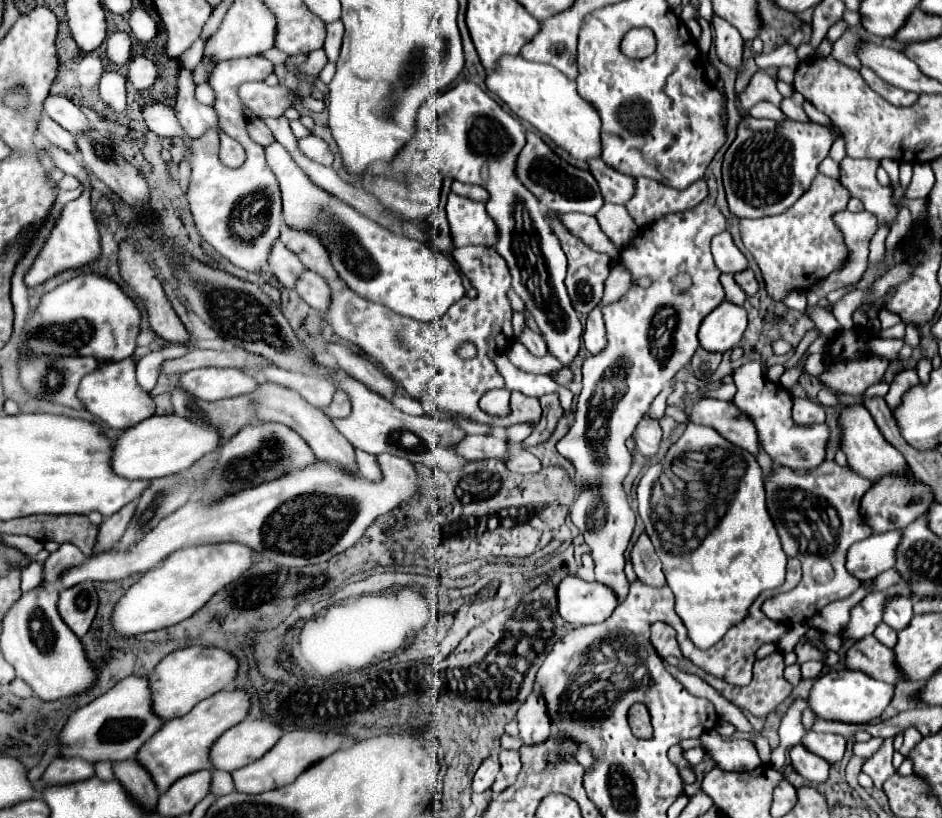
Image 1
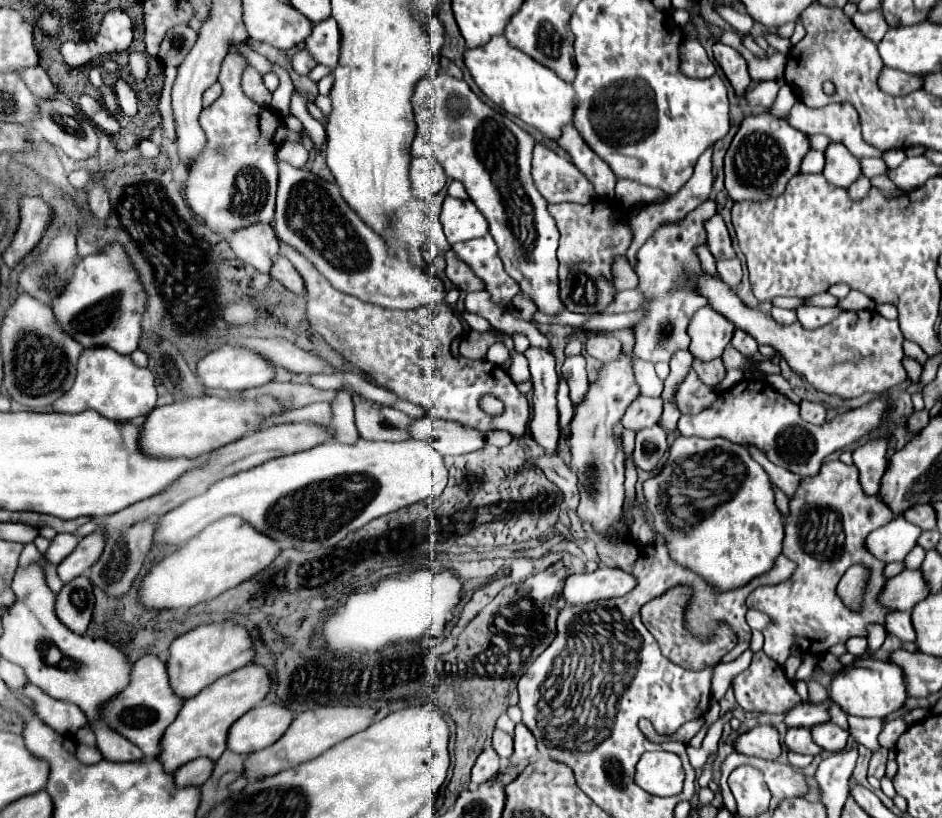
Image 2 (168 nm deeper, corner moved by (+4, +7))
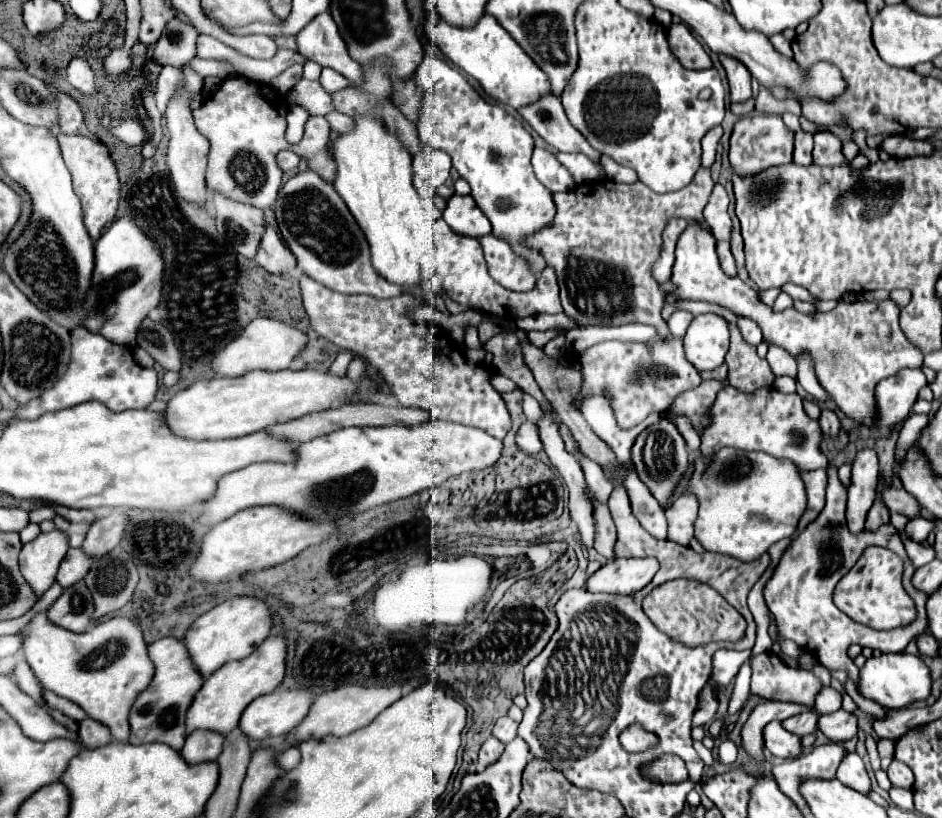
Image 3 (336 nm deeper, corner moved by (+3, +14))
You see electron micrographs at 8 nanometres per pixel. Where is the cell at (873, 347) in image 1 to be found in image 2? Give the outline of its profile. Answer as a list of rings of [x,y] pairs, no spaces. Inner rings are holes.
[[[905,357],[905,359],[903,359],[903,365],[905,365],[907,373],[909,373],[911,383],[913,383],[913,385],[917,385],[917,383],[919,383],[919,379],[921,379],[919,375],[921,375],[921,371],[923,371],[923,369],[919,367],[919,363],[917,363],[917,361],[913,361],[913,359],[907,359],[907,357]]]

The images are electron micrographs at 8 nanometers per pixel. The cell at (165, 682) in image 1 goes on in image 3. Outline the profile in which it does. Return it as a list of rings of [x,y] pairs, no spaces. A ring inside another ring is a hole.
[[[232,598],[218,604],[210,612],[202,614],[198,620],[194,620],[182,642],[198,674],[202,678],[208,678],[222,664],[250,656],[270,636],[270,628],[272,628],[272,618],[264,602],[256,598]]]

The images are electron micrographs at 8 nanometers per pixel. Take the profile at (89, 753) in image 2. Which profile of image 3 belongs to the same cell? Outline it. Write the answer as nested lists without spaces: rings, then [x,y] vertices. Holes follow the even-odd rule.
[[[90,718],[80,722],[78,736],[80,736],[80,740],[86,748],[98,748],[98,746],[106,746],[106,744],[112,742],[110,730],[104,728],[100,722],[94,722]]]

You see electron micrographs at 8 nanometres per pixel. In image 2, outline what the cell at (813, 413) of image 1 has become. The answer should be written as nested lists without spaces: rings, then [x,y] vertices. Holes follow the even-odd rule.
[[[803,401],[801,403],[801,417],[813,425],[823,425],[825,423],[825,407],[819,403],[811,403],[811,401]]]

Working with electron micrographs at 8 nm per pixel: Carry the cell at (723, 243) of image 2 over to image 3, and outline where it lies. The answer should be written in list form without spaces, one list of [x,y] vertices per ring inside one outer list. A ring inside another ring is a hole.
[[[716,184],[710,196],[710,202],[706,204],[706,224],[714,236],[714,240],[726,240],[730,242],[730,234],[732,234],[732,222],[728,216],[728,194],[724,190],[724,186]]]

